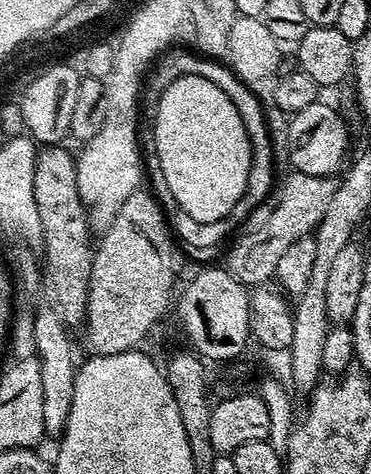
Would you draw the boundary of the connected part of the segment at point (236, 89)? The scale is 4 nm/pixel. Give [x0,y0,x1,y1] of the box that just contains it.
[143,48,275,249]

